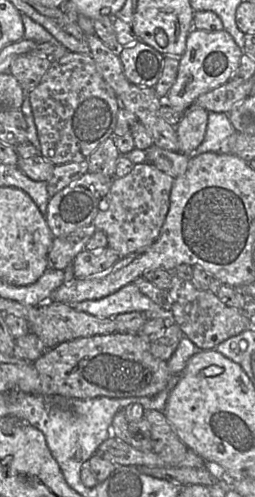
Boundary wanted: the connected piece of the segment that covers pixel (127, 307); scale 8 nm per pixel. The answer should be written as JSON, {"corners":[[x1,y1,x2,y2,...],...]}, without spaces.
{"corners":[[130,283,113,294,98,300,85,300,71,305,75,310,86,312,100,319,114,318,119,314,143,312,148,318,162,318,167,326,173,322,171,311,165,311]]}

